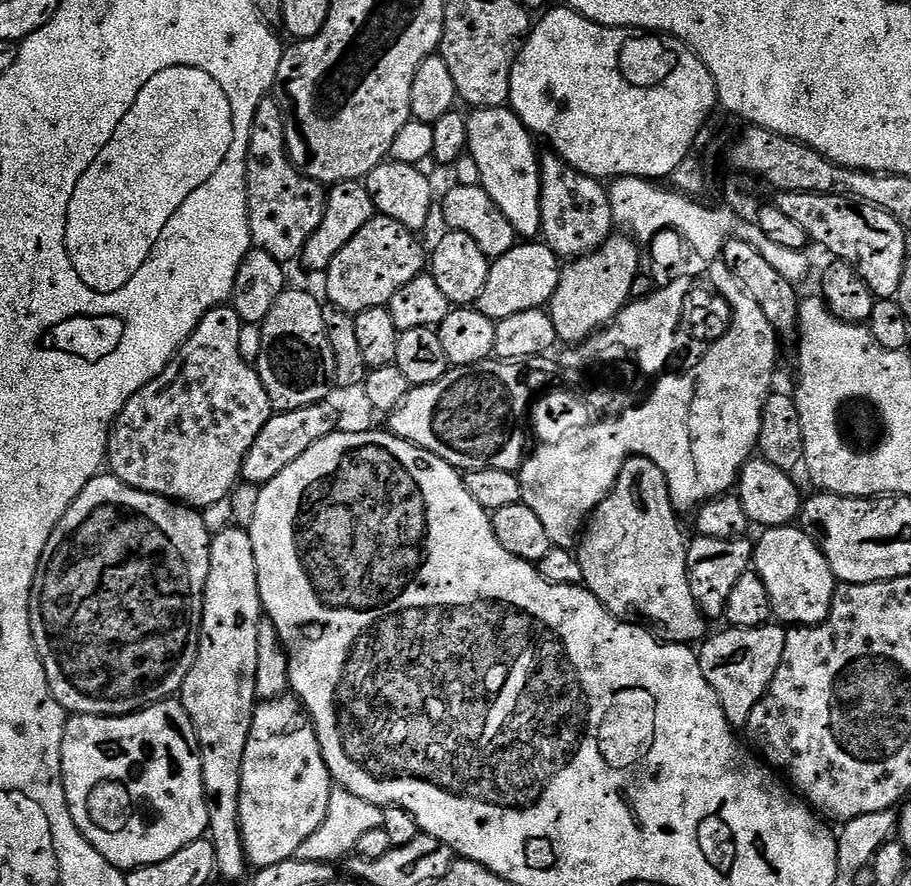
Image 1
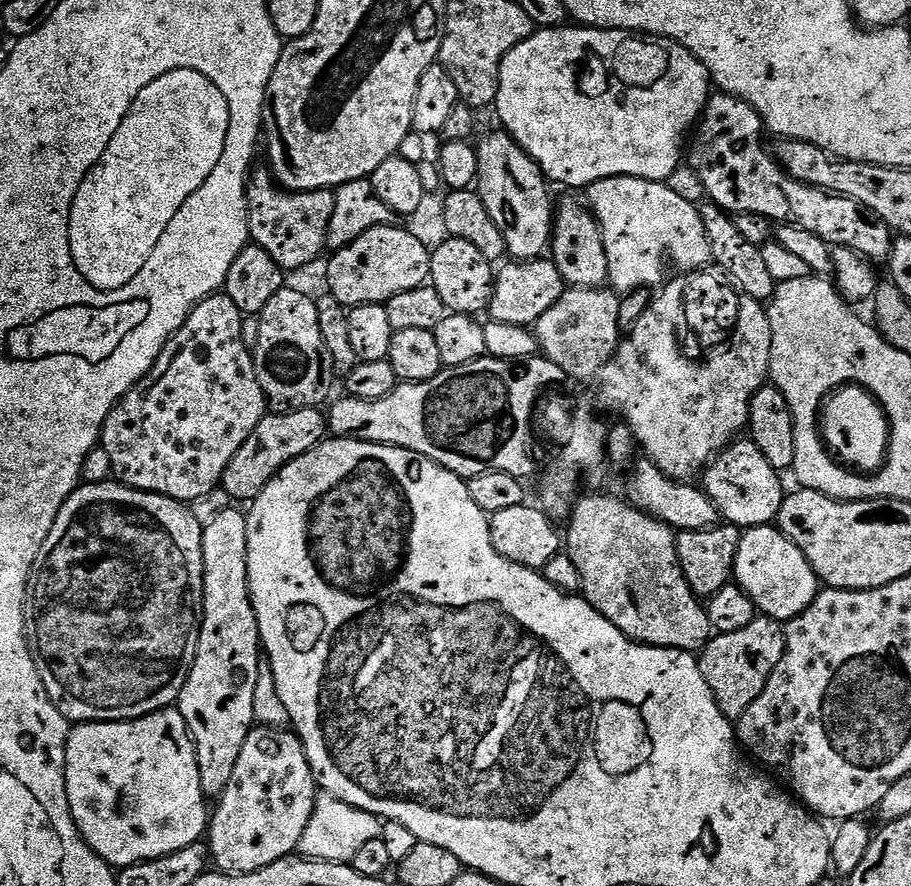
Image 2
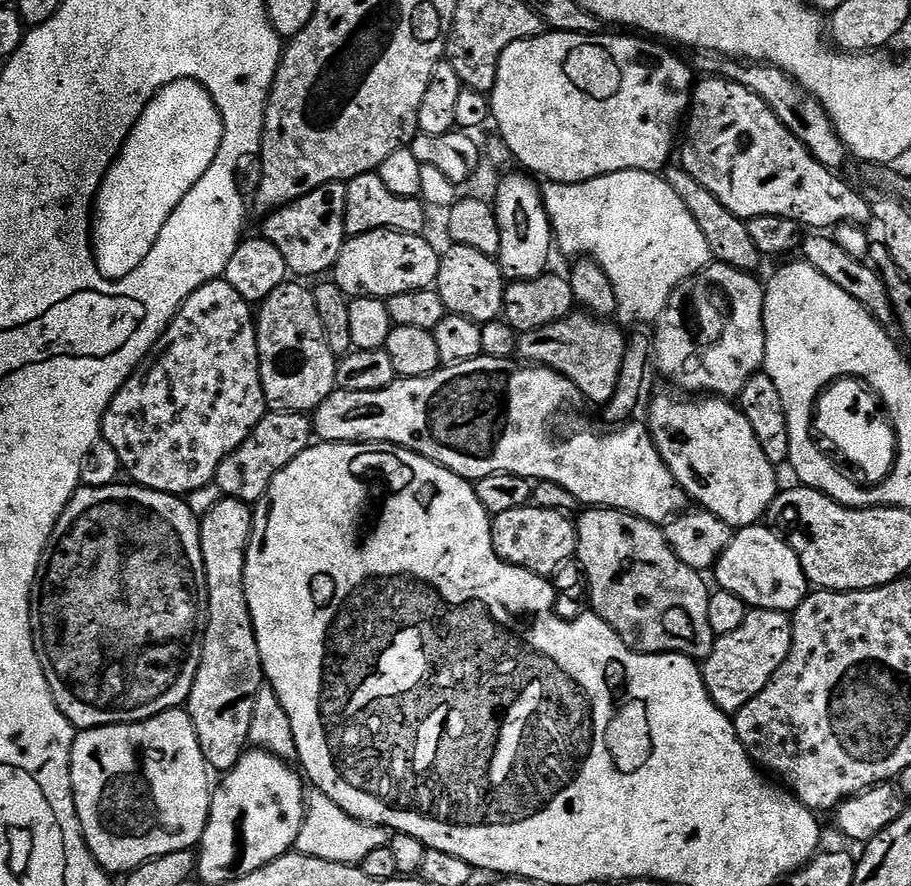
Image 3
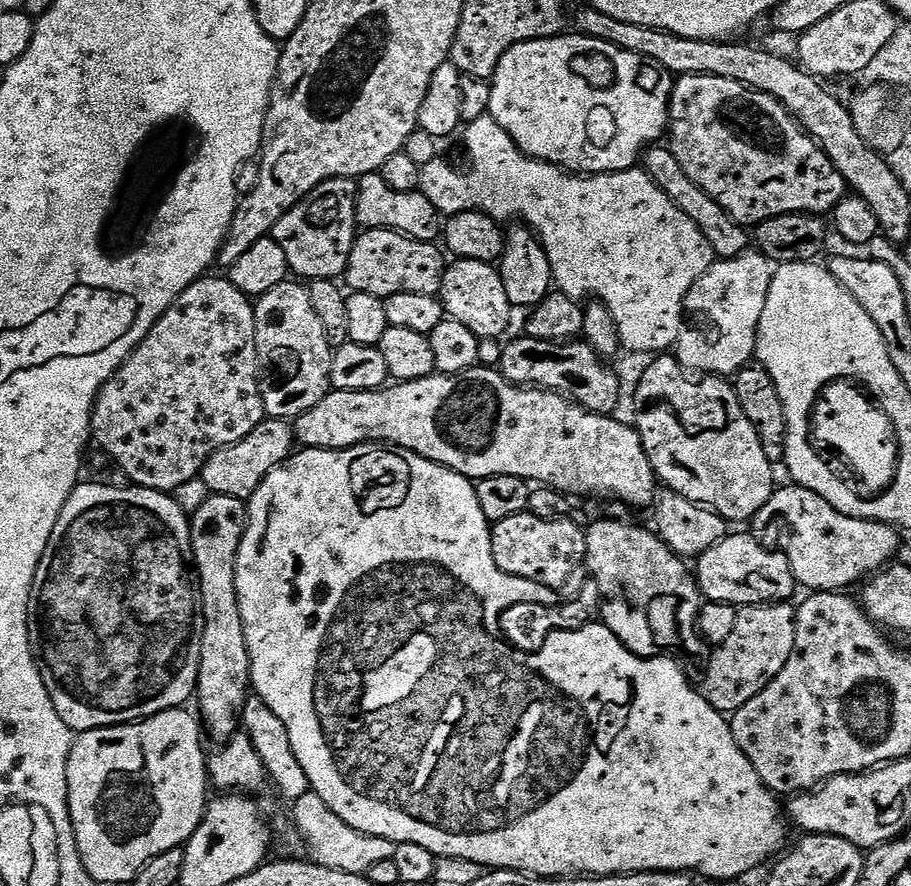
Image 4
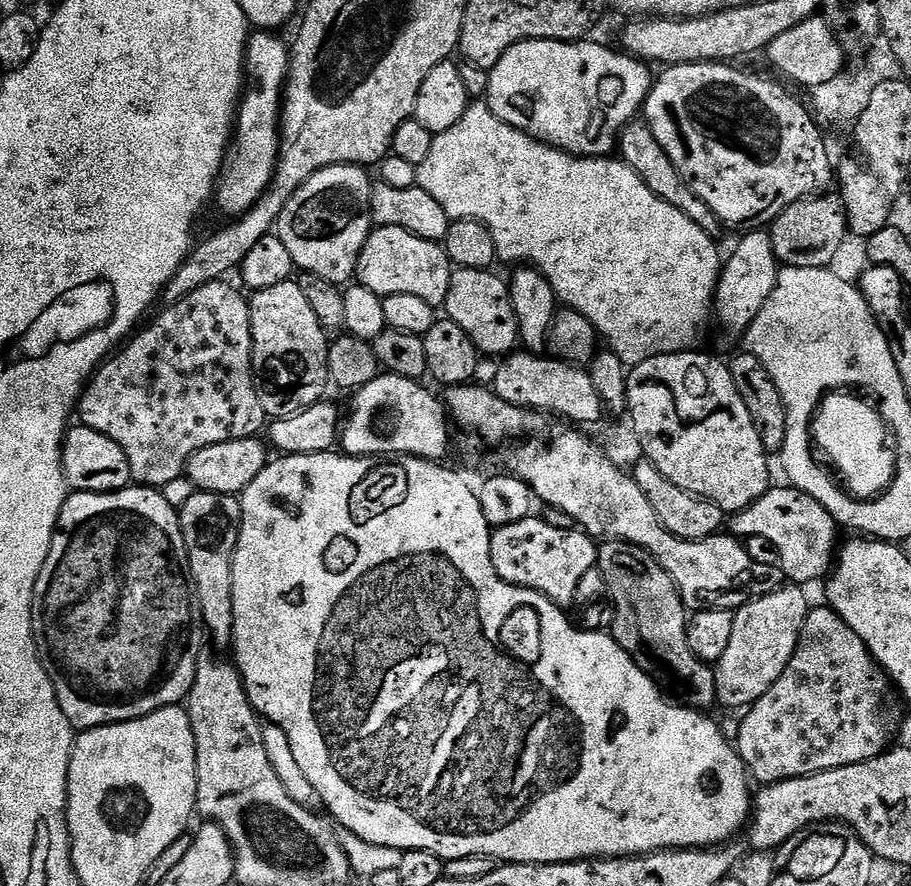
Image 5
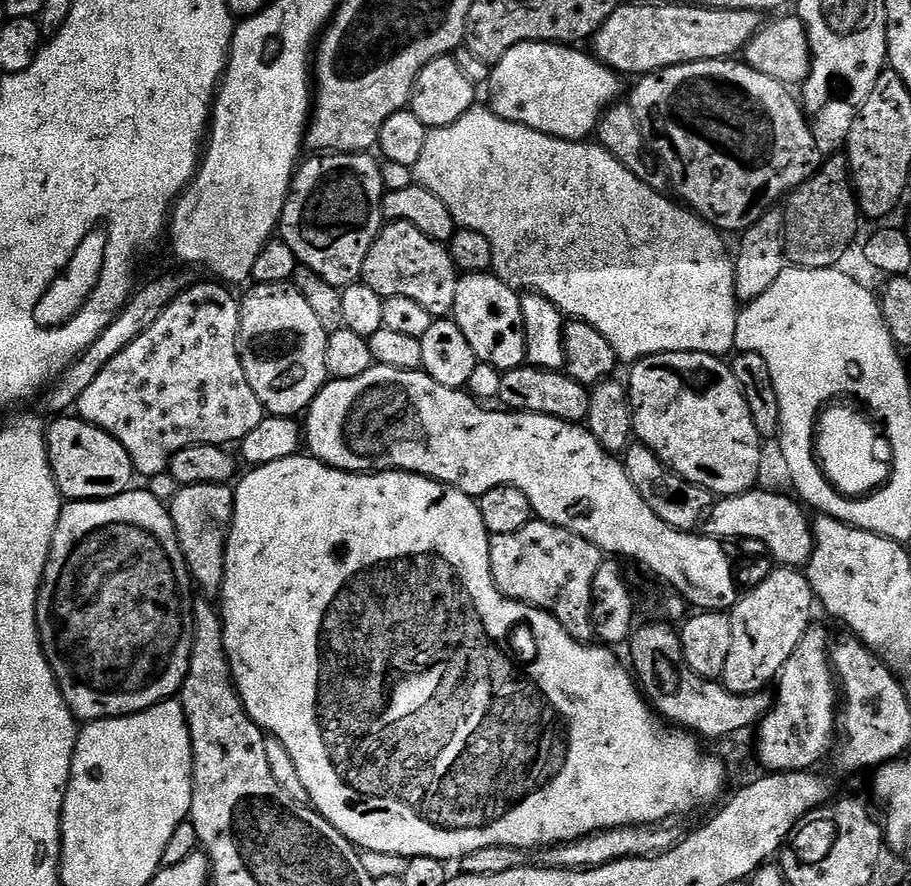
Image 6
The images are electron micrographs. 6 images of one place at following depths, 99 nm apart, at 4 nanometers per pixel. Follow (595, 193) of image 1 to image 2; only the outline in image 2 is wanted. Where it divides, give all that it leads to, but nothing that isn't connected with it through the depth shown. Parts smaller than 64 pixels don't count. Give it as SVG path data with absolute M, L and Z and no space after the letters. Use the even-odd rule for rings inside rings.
M564 194L554 208L550 259L558 266L565 285L573 288L598 288L609 283L606 246L600 233L600 224L591 207L579 195Z

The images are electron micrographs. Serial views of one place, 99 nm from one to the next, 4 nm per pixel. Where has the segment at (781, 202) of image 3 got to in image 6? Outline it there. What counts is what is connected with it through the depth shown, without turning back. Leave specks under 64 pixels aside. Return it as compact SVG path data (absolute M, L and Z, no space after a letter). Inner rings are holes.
M739 59L703 60L673 68L663 68L661 72L649 72L647 76L639 77L635 84L636 89L633 90L632 97L630 97L634 118L638 122L645 145L650 149L651 155L655 159L656 156L660 159L661 165L659 164L659 167L666 173L671 191L673 193L676 191L674 193L675 199L721 233L737 232L737 234L743 234L747 232L767 212L773 211L791 193L792 189L802 186L802 182L809 180L820 169L822 155L818 146L815 145L812 125L801 101L797 97L795 100L788 93L791 91L785 85L779 84L774 78L766 78L766 74L758 74L758 70L754 70L749 64L745 64Z

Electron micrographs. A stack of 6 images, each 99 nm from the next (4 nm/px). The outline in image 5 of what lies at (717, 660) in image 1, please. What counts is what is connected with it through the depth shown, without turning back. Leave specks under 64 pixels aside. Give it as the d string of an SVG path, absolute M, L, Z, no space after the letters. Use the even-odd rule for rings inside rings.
M781 586L735 609L730 643L714 666L716 698L721 705L747 710L774 686L774 682L778 682L778 678L782 678L782 670L786 670L798 646L800 631L810 611L804 592L807 591L800 586Z

